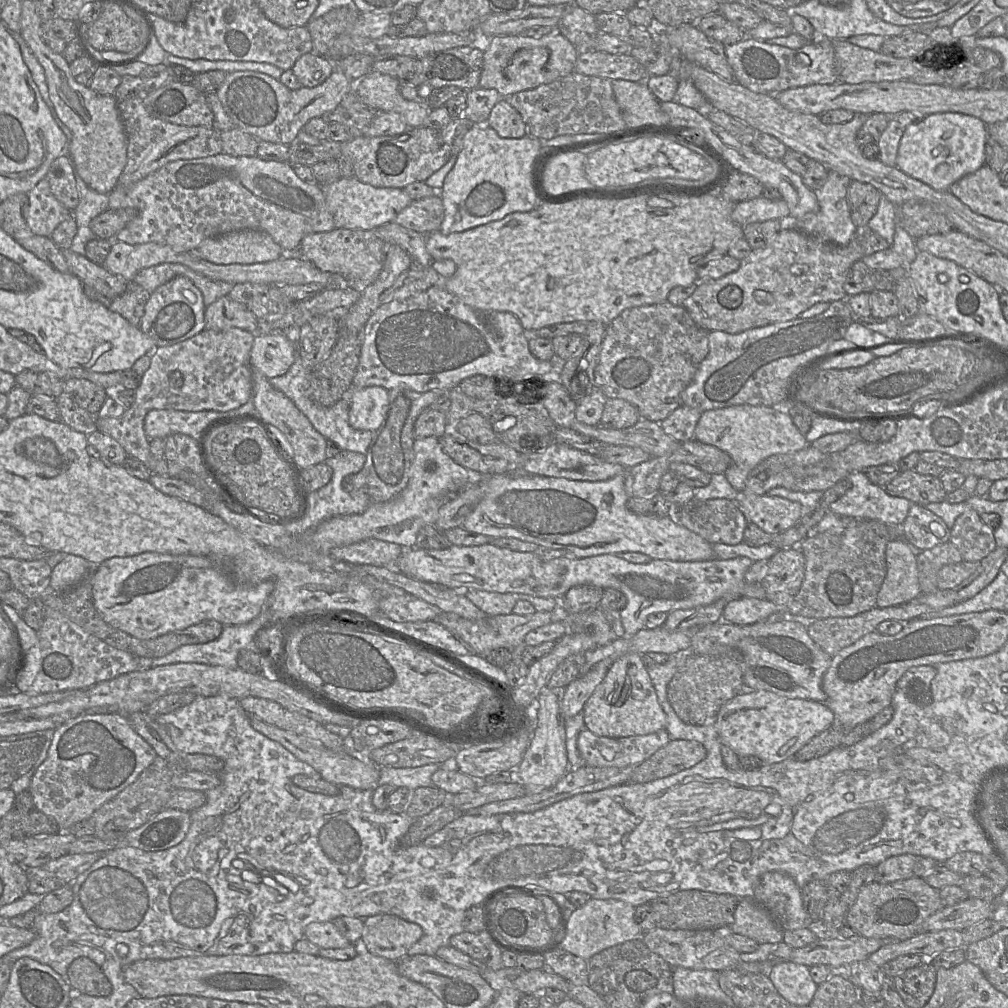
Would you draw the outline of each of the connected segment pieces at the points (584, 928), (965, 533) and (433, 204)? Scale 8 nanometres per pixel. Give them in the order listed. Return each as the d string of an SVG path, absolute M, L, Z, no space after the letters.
M590 898L584 905L577 907L566 921L559 948L588 960L606 948L642 939L643 932L634 919L634 912L634 906L621 900Z
M968 510L955 521L949 541L959 550L963 561L980 562L996 547L994 530L986 525L975 510Z
M438 193L419 200L412 200L396 216L394 222L402 227L428 234L439 231L444 219L444 206Z

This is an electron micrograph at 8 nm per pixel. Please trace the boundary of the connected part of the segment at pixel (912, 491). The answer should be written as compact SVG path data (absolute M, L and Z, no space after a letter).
M914 469L899 472L884 489L891 496L905 498L922 506L942 502L948 494L938 477L922 475Z

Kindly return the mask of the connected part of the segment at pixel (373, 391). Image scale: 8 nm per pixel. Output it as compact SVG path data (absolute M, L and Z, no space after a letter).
M383 387L353 389L349 413L350 425L357 430L375 431L382 424L389 403L389 393Z

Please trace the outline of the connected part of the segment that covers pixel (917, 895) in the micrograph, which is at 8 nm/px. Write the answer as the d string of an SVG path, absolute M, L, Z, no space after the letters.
M915 877L891 883L873 881L860 888L845 921L855 932L866 938L904 941L922 932L922 924L943 907L940 890L929 886L923 878Z

